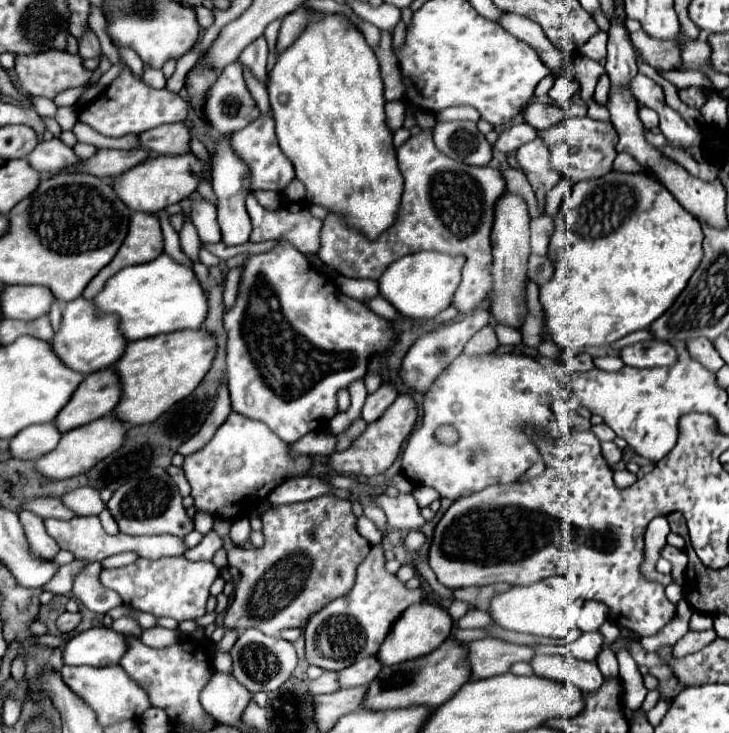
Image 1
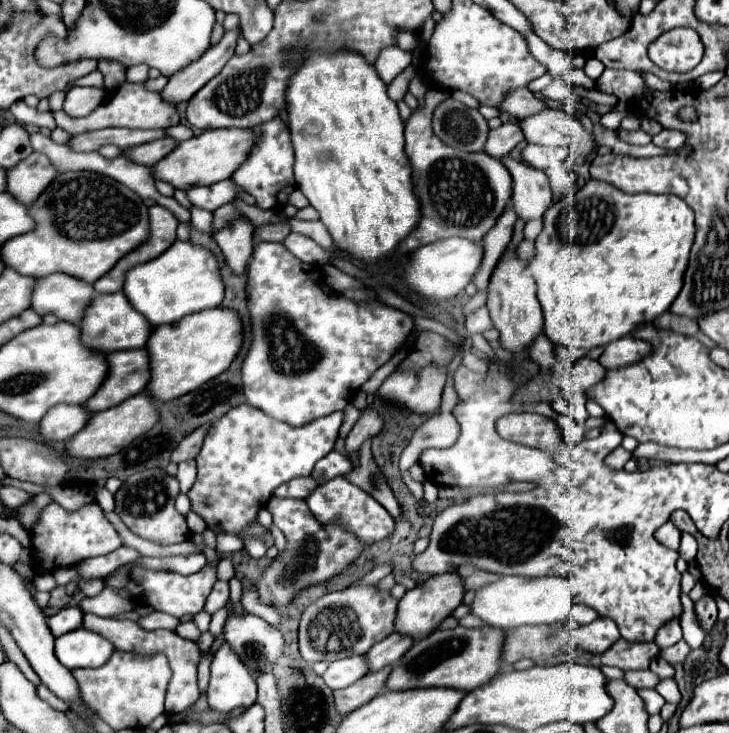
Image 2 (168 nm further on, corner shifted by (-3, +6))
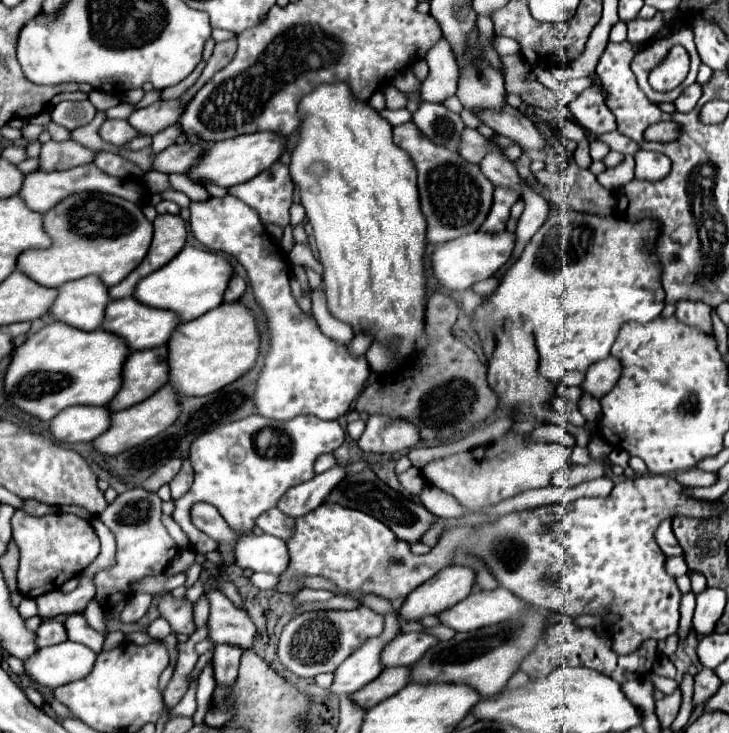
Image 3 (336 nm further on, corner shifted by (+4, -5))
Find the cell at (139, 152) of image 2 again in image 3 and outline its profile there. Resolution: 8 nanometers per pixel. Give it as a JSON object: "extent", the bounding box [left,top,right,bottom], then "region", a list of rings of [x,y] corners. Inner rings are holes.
{"extent":[153,142,205,174],"region":[[[185,142],[183,146],[173,144],[155,156],[153,170],[163,174],[171,174],[171,172],[185,174],[203,156],[203,152],[205,152],[203,144],[191,144],[191,142]]]}

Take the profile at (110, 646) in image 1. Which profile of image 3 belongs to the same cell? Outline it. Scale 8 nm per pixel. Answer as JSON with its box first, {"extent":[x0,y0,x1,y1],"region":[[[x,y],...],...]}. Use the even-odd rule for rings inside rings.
{"extent":[23,640,97,688],"region":[[[65,640],[55,646],[39,648],[39,652],[35,652],[29,662],[23,662],[23,666],[27,676],[37,684],[57,688],[85,678],[91,672],[95,658],[97,654],[87,646]]]}

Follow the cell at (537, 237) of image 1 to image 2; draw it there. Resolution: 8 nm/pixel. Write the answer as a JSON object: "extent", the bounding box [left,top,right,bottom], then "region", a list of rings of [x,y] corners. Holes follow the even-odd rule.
{"extent":[502,157,552,221],"region":[[[502,157],[502,163],[506,165],[506,169],[512,175],[512,209],[516,209],[516,215],[524,221],[532,221],[532,219],[542,219],[544,211],[552,205],[552,189],[548,183],[548,177],[540,171],[534,169],[522,161],[514,161],[510,157]]]}

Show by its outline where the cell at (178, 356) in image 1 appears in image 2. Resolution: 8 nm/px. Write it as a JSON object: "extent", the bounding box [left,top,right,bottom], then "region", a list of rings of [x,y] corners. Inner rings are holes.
{"extent":[146,309,242,403],"region":[[[208,309],[184,317],[172,325],[158,325],[152,329],[146,351],[150,357],[150,381],[146,393],[158,401],[168,403],[192,389],[198,389],[206,381],[226,371],[242,347],[240,317],[230,309]]]}

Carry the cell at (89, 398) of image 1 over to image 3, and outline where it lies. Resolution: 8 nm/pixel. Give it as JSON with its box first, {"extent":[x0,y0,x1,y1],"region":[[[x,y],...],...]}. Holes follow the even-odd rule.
{"extent":[109,346,169,412],"region":[[[167,346],[131,352],[123,368],[123,388],[109,404],[111,412],[131,408],[141,400],[153,396],[169,382]]]}

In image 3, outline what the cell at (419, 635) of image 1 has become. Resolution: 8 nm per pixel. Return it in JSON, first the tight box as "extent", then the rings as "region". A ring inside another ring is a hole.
{"extent":[401,566,475,620],"region":[[[447,566],[437,576],[415,588],[401,606],[403,620],[419,620],[425,614],[439,614],[471,594],[475,570],[469,566]]]}

